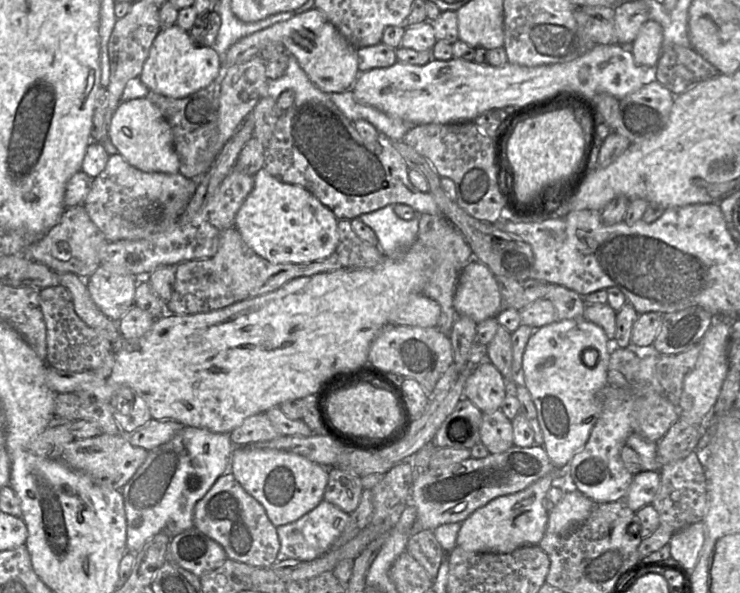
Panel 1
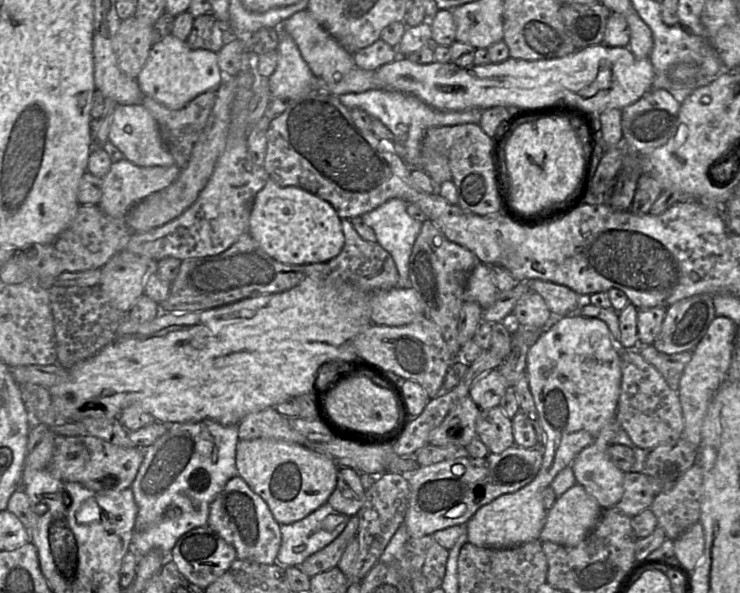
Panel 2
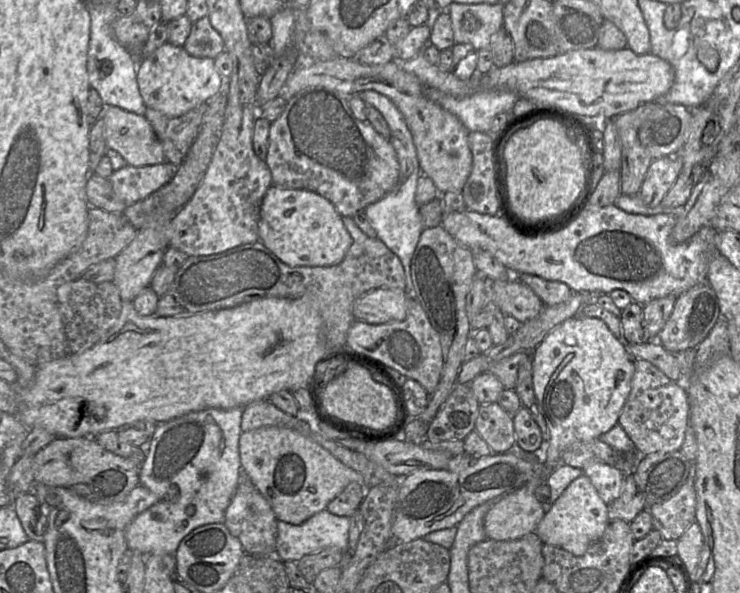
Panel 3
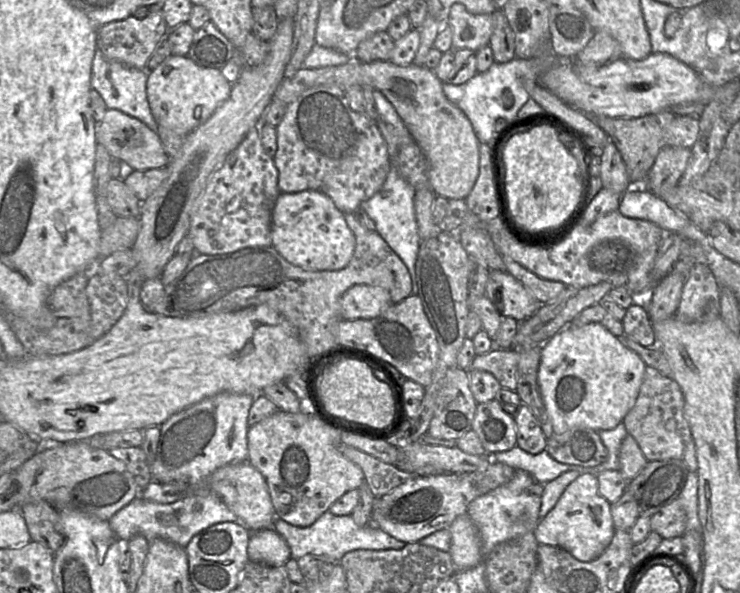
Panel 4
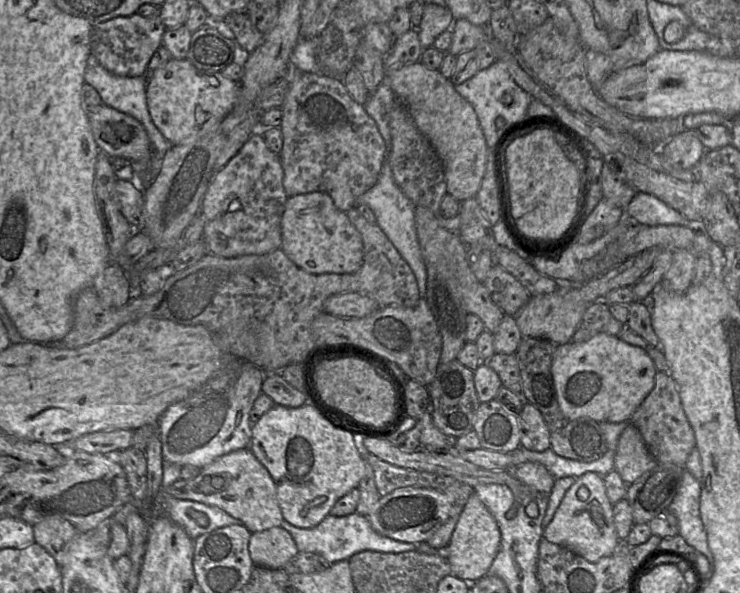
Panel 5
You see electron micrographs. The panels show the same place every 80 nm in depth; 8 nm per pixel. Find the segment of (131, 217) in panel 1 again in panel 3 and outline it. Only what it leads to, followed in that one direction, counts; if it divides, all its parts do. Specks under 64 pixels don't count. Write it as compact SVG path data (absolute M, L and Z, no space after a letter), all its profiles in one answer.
M169 162L141 167L128 164L114 170L109 181L116 196L128 207L166 185L177 169Z

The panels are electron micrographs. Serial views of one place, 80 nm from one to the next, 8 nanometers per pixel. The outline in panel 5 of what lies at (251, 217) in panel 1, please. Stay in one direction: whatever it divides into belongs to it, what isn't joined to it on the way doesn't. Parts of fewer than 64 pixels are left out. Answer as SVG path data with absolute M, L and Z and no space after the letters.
M310 192L288 197L281 222L280 249L300 269L309 274L351 274L363 264L363 240L325 192Z

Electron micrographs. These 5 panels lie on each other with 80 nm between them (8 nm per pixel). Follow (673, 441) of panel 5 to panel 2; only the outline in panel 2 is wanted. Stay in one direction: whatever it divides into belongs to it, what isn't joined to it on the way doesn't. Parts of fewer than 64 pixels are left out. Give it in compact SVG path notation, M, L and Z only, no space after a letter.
M637 348L621 350L621 387L616 420L640 448L651 451L659 445L682 437L683 412L678 391L672 390L661 373L648 363Z

